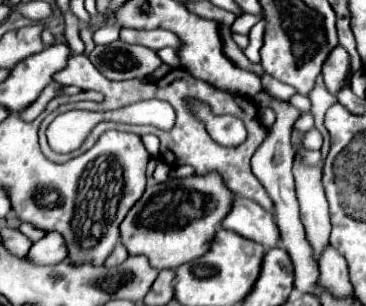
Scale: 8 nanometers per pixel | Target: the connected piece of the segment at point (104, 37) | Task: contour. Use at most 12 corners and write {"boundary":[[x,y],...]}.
{"boundary":[[105,26],[96,30],[96,45],[106,45],[119,39],[119,26]]}

